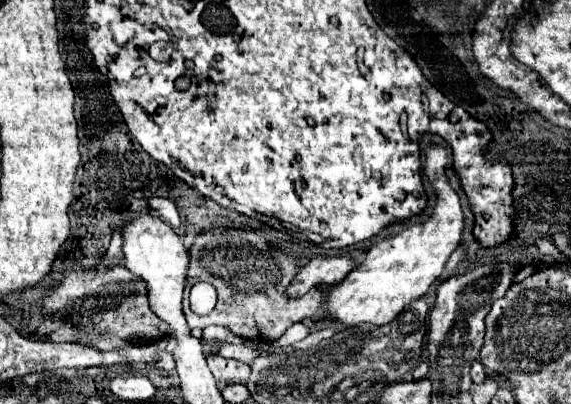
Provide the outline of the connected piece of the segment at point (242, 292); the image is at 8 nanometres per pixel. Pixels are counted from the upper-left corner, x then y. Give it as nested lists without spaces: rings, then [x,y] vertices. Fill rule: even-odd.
[[[223,229],[197,233],[189,249],[189,269],[183,293],[183,313],[189,327],[223,325],[233,335],[249,341],[277,341],[295,321],[313,317],[325,299],[325,293],[315,287],[303,297],[289,299],[287,287],[299,271],[299,259],[271,245],[257,229]],[[197,281],[209,281],[217,289],[215,309],[199,317],[189,309],[189,289]]]

